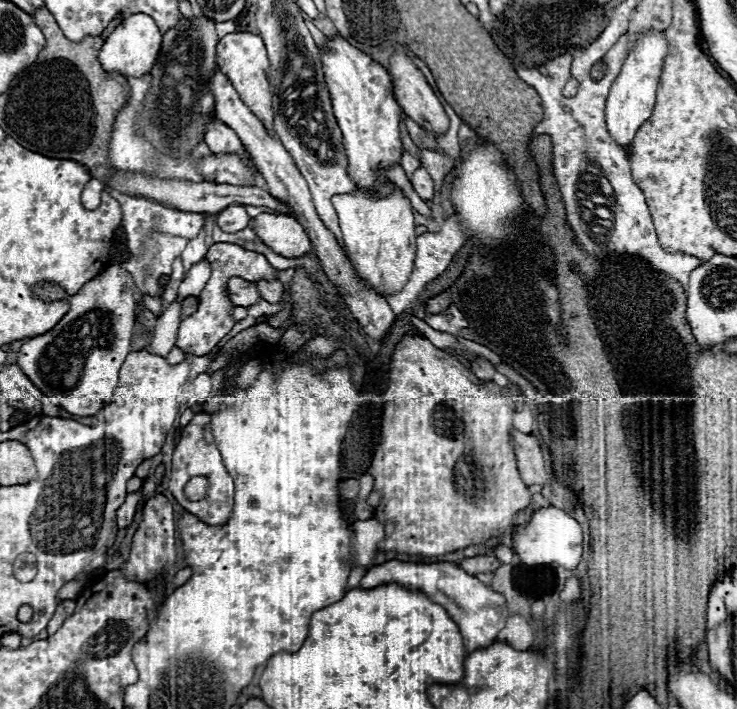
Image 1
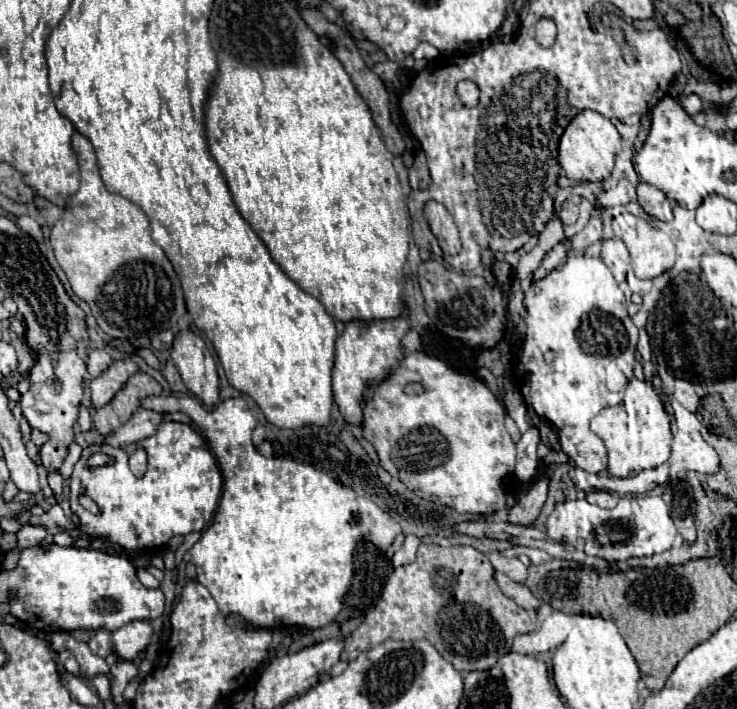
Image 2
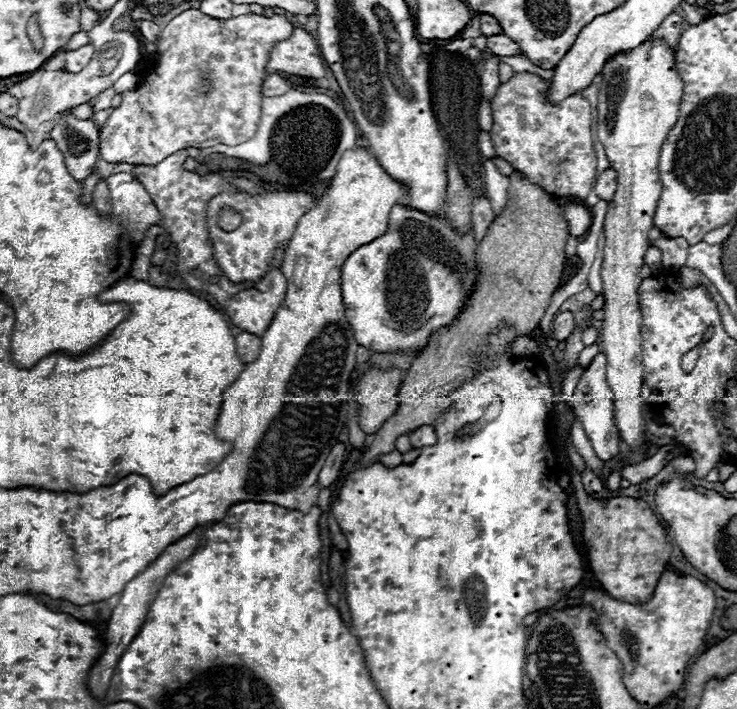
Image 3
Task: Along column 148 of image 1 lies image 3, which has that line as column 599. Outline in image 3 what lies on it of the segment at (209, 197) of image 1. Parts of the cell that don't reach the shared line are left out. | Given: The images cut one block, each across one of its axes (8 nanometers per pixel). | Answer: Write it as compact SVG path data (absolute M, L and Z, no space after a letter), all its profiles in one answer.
M612 168L598 174L596 184L594 184L594 192L598 194L600 200L606 200L606 202L612 200L614 192L616 192L616 172Z

